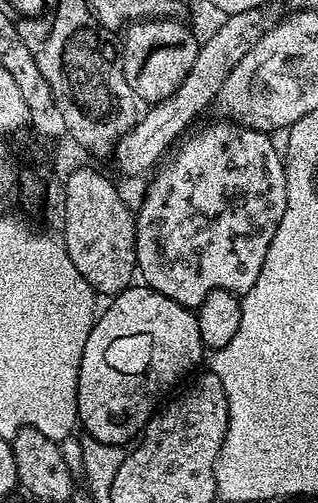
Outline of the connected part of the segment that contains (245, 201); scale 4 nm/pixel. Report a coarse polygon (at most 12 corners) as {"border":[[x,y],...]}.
{"border":[[224,119],[155,170],[139,280],[254,287],[286,211],[273,138]]}

